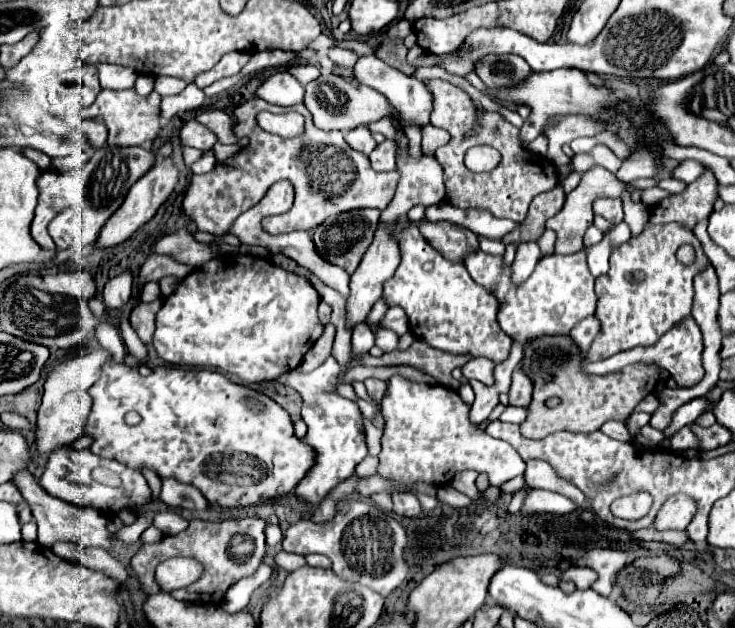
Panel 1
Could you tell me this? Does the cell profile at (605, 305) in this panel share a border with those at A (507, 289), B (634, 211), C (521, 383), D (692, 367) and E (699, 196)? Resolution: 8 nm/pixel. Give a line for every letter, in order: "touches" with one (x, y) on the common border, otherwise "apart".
A: touches (596, 295)
B: touches (643, 228)
C: apart
D: touches (638, 345)
E: touches (670, 222)

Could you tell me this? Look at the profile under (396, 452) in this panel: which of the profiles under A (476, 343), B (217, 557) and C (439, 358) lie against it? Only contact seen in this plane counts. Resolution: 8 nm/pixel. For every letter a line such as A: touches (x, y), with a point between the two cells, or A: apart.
A: apart
B: apart
C: touches (447, 386)

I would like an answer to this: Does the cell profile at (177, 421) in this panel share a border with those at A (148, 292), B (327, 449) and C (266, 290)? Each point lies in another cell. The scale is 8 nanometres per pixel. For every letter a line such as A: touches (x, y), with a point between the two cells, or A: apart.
A: apart
B: touches (312, 459)
C: touches (220, 373)

